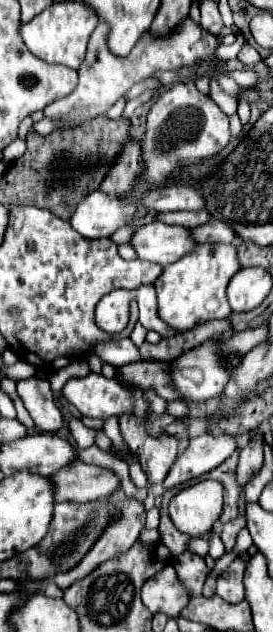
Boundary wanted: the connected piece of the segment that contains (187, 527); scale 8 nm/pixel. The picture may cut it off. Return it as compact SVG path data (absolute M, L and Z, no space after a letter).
M203 480L169 500L169 518L189 536L205 536L223 510L223 484Z

